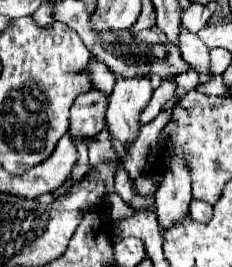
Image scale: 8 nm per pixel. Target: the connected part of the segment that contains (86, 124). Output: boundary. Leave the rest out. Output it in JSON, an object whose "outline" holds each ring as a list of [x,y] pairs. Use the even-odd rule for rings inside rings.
{"outline":[[[99,90],[81,94],[75,100],[75,106],[71,108],[69,134],[75,138],[97,136],[105,126],[107,104],[109,104],[109,96]]]}

